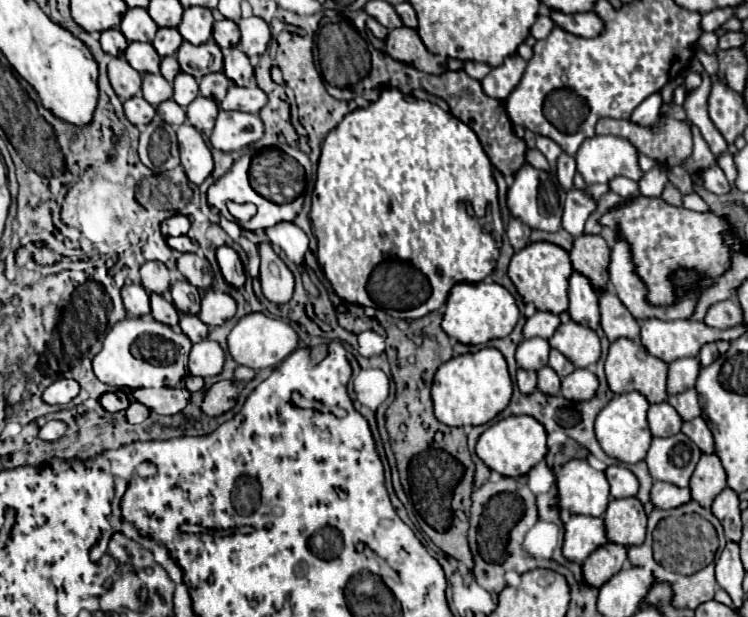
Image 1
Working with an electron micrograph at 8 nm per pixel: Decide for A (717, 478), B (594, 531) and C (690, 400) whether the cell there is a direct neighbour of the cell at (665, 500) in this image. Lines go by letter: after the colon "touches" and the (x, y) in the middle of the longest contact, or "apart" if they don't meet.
A: touches (690, 492)
B: apart
C: apart

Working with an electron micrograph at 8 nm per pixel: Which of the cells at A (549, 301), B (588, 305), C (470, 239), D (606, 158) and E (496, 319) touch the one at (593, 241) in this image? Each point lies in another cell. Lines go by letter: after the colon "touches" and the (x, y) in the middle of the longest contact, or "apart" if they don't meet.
A: touches (570, 261)
B: touches (588, 279)
C: apart
D: apart
E: apart

